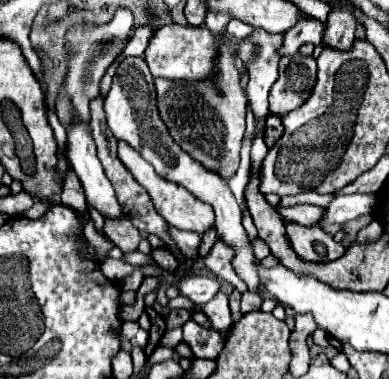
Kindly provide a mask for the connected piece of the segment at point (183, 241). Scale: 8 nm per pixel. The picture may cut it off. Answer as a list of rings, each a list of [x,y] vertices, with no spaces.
[[[170,227],[170,235],[172,235],[172,239],[176,241],[176,245],[180,247],[180,251],[182,251],[188,259],[198,259],[198,249],[200,249],[202,239],[200,239],[196,233],[178,231],[178,229]]]

